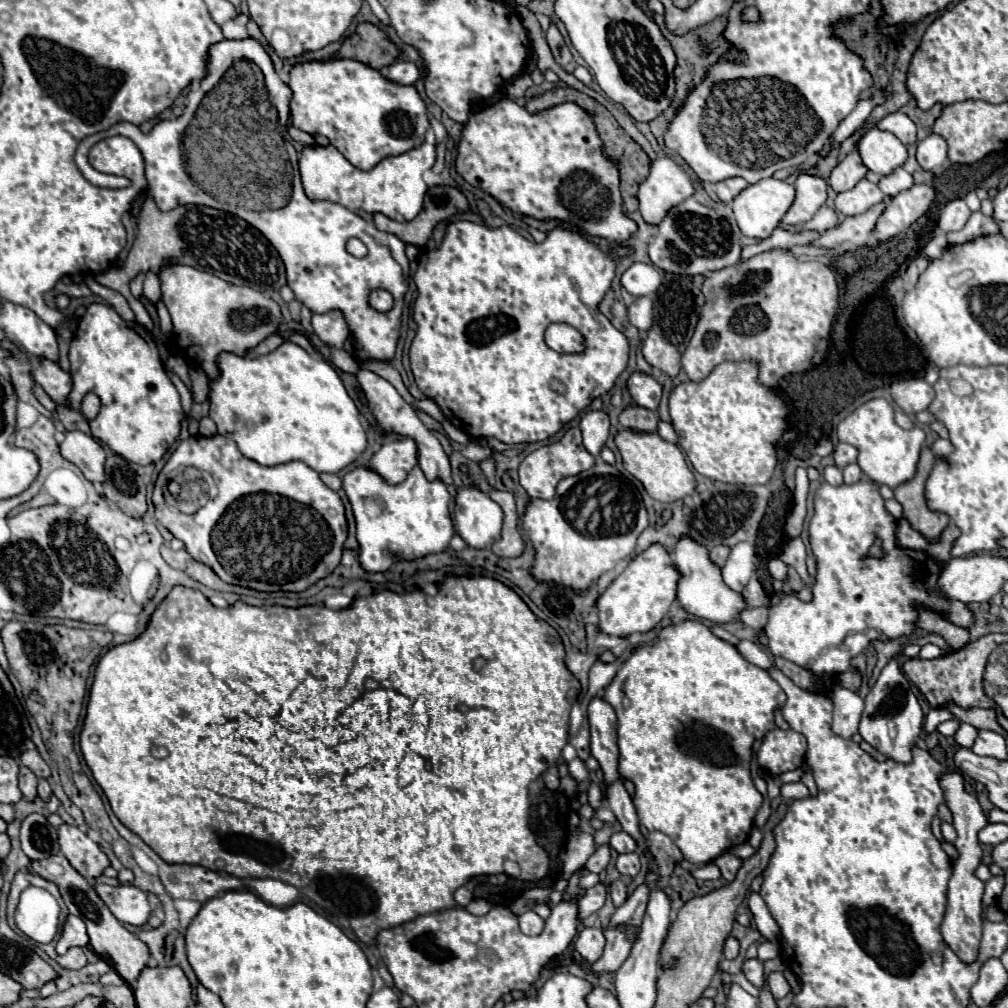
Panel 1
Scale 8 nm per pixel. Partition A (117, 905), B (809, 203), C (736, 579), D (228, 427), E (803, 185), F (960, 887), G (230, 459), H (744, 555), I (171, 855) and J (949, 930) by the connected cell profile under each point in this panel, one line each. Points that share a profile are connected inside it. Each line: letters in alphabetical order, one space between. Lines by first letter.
A
B E
C H
D
F J
G
I

